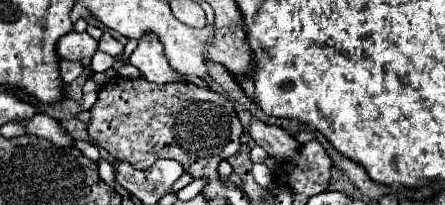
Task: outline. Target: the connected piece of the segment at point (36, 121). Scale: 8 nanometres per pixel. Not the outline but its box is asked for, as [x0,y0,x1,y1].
[16,114,74,146]

